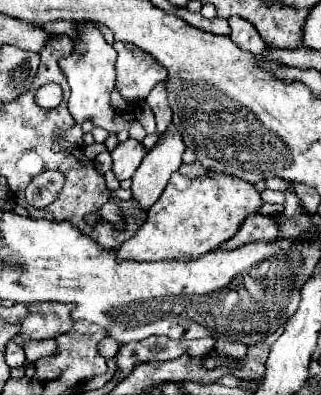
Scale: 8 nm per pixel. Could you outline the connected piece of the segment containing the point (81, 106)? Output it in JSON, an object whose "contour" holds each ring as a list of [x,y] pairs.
{"contour":[[[79,22],[75,30],[77,30],[77,36],[73,38],[73,52],[59,60],[59,66],[71,86],[69,112],[73,114],[77,124],[91,118],[95,126],[99,126],[107,132],[117,134],[122,130],[129,130],[133,122],[137,122],[137,120],[123,119],[109,104],[109,94],[115,86],[115,48],[105,42],[105,38],[95,22]]]}

